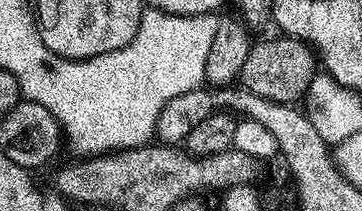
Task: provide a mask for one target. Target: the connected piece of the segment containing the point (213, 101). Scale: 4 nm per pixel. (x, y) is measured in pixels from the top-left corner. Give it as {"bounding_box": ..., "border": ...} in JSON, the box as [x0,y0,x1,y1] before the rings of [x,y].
{"bounding_box":[155,85,324,148],"border":[[[238,85],[224,86],[219,89],[200,88],[181,92],[181,96],[173,96],[169,104],[161,112],[161,116],[155,125],[155,138],[164,146],[176,146],[186,143],[189,132],[201,124],[210,114],[216,112],[232,112],[239,116],[246,116],[257,120],[257,124],[262,124],[268,132],[273,132],[273,140],[277,140],[280,148],[287,146],[316,146],[324,145],[317,128],[313,128],[310,117],[306,113],[299,111],[300,107],[295,104],[285,102],[274,102],[265,96],[252,94],[246,88],[240,88]]]}

